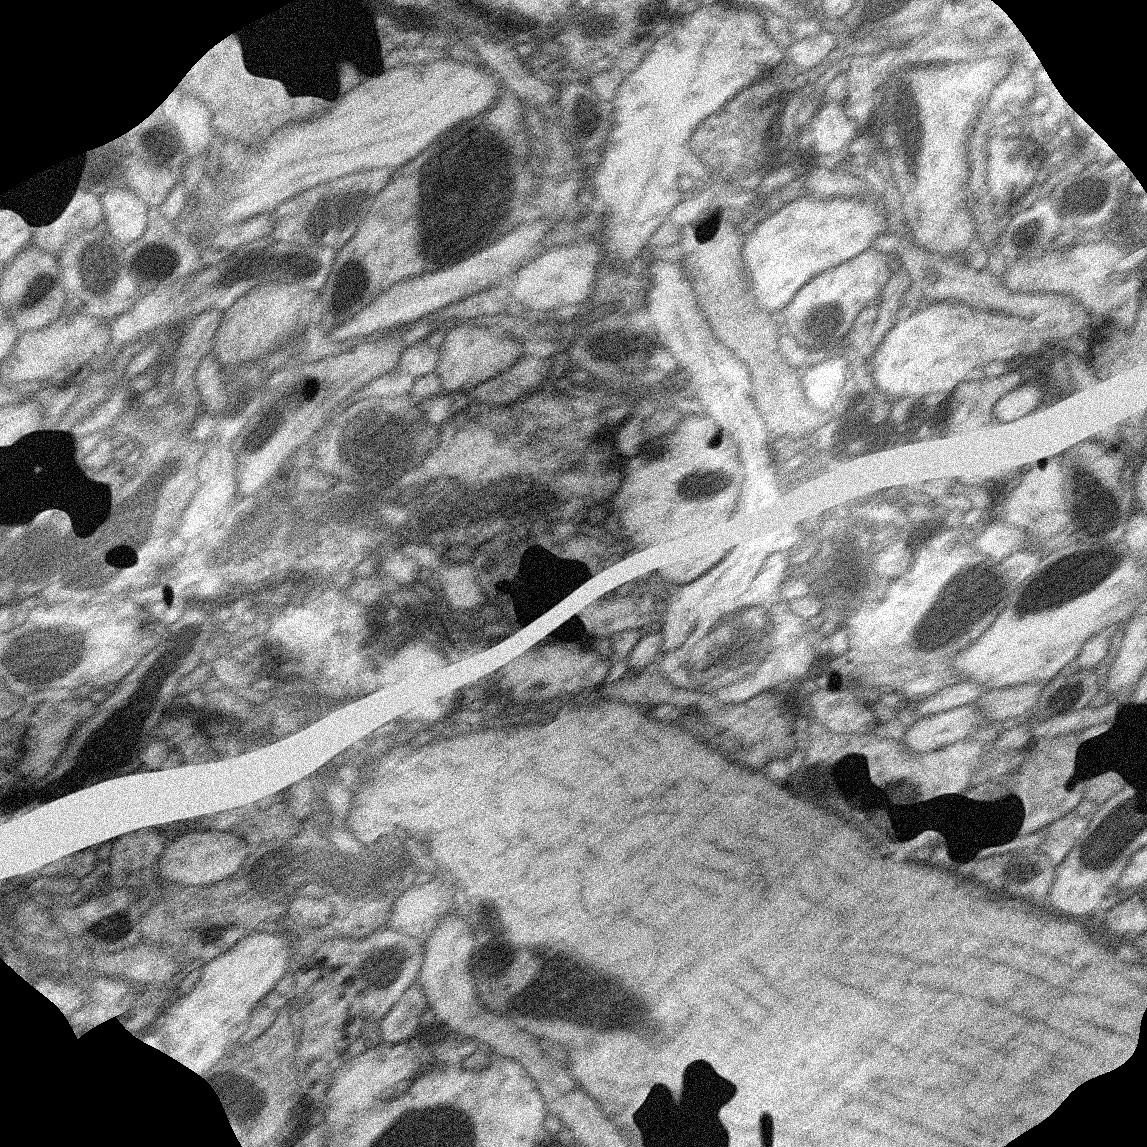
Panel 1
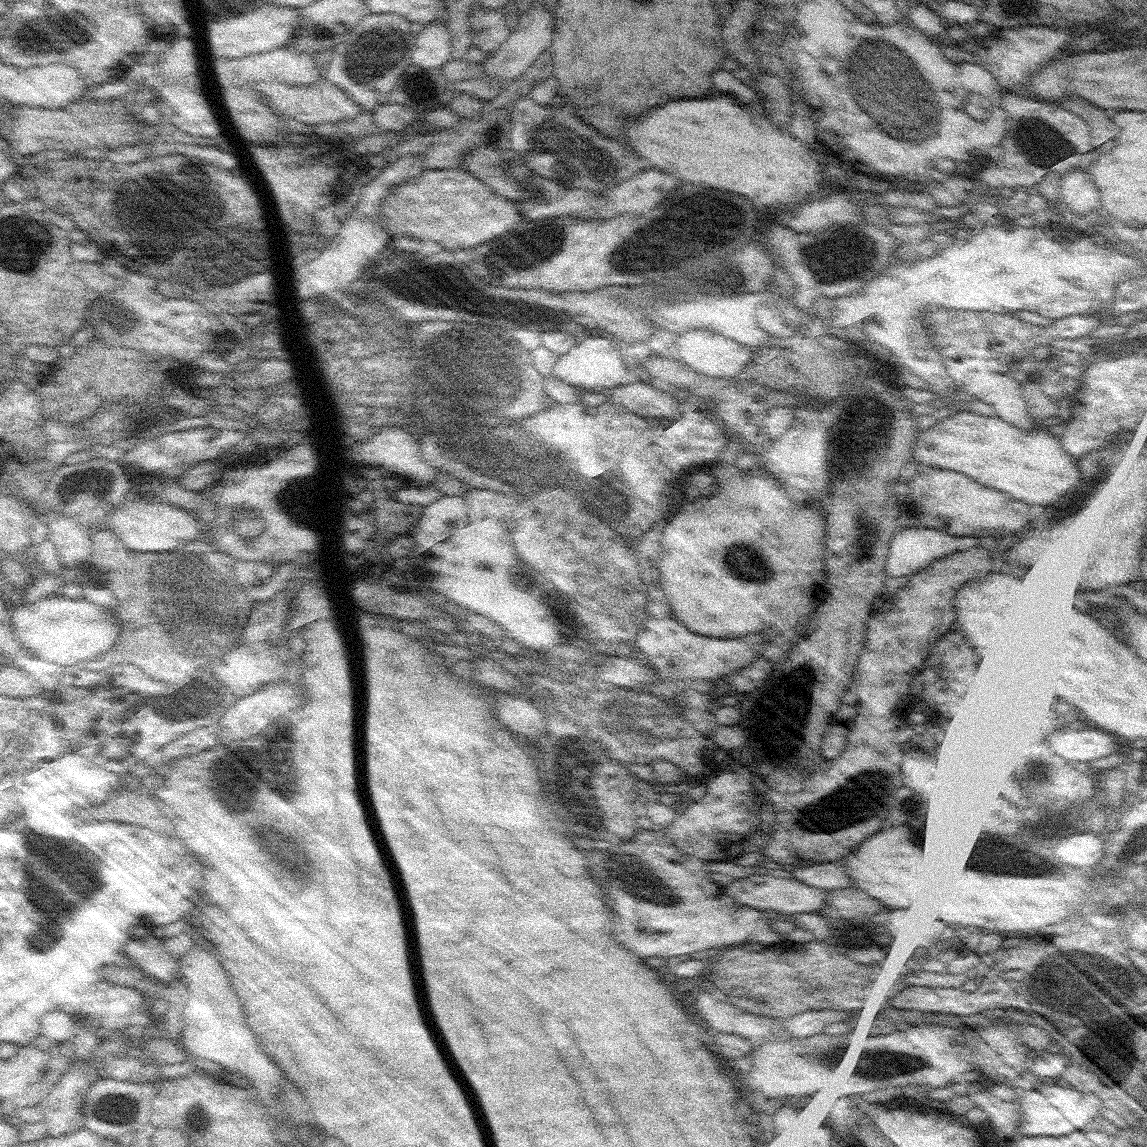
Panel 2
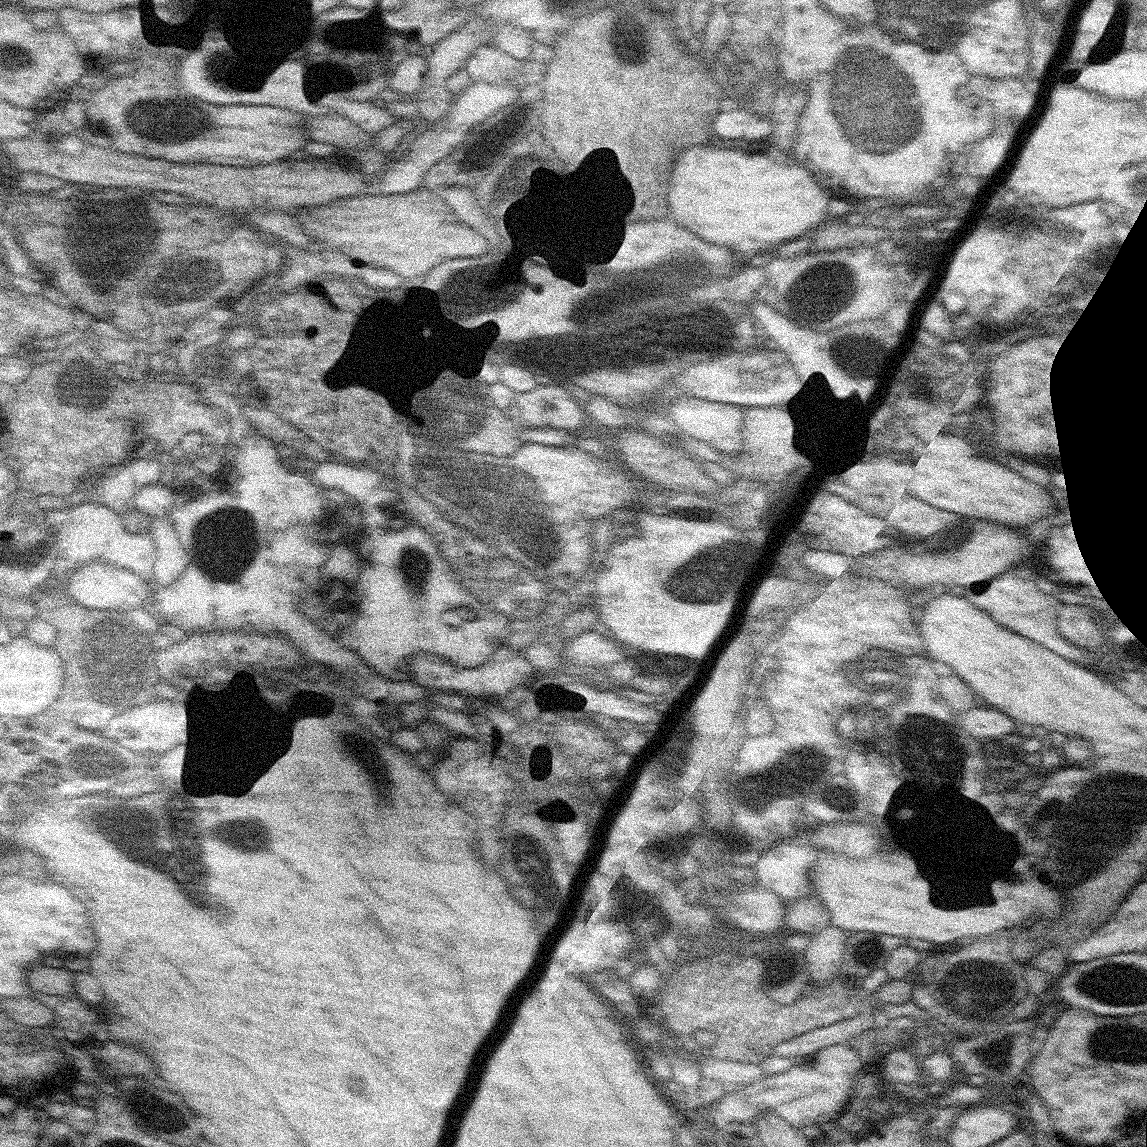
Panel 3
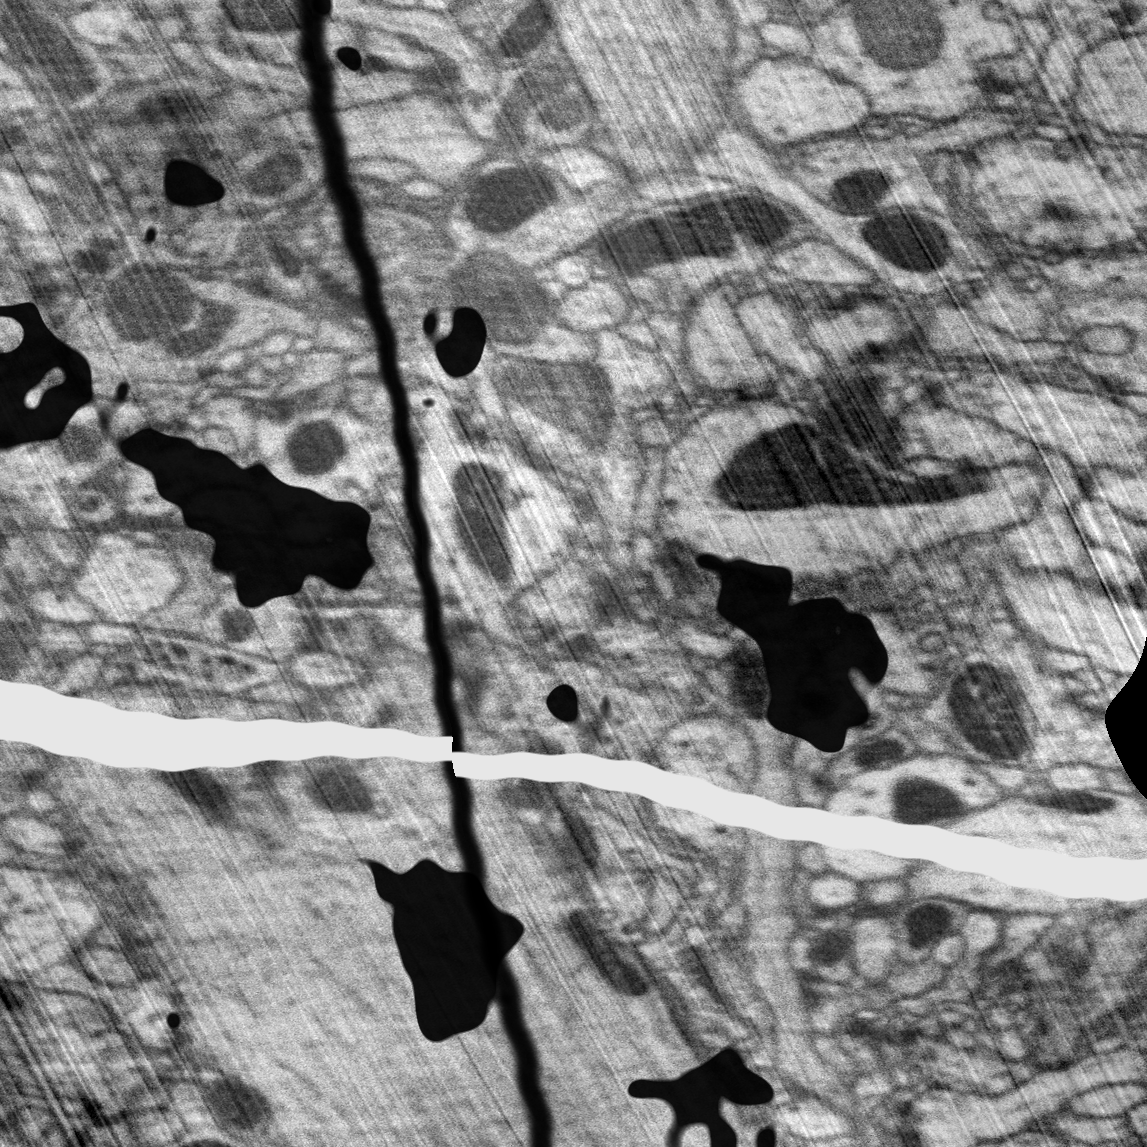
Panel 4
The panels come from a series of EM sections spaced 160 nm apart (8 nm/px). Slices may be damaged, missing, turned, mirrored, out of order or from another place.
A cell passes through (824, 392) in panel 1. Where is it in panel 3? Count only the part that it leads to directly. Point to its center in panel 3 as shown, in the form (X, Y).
(834, 566)

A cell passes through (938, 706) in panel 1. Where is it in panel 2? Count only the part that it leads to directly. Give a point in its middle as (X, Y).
(829, 877)

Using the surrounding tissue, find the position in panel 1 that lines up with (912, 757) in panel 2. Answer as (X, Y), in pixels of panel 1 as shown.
(994, 527)

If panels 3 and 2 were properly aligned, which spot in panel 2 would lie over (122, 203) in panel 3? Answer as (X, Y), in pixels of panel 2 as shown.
(190, 172)

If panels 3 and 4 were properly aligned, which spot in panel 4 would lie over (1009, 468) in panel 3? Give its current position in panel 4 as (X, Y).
(1075, 392)

